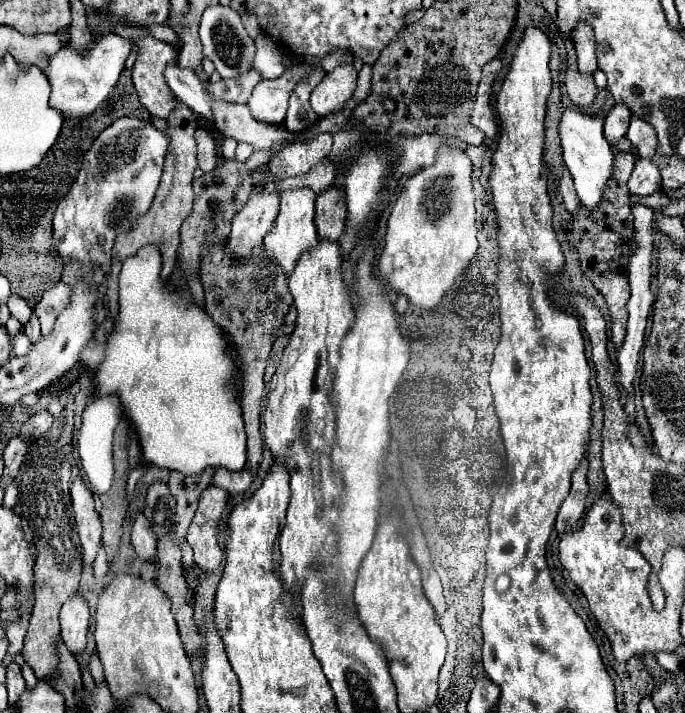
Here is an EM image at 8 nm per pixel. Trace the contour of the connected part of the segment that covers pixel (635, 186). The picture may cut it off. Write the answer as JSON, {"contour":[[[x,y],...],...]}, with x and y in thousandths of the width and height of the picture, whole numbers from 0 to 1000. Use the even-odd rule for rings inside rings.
{"contour":[[[940,222],[928,224],[923,247],[917,252],[917,264],[928,275],[946,275],[964,266],[964,238],[958,236],[958,230]]]}

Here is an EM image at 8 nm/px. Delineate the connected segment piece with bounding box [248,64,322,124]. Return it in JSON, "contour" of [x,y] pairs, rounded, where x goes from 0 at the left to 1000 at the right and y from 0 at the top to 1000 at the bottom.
{"contour":[[[435,90],[435,93],[418,95],[415,104],[403,112],[377,115],[362,143],[368,160],[377,168],[385,168],[394,174],[412,174],[426,126],[432,123],[438,112],[450,109],[461,98],[470,98],[470,95],[458,90]]]}

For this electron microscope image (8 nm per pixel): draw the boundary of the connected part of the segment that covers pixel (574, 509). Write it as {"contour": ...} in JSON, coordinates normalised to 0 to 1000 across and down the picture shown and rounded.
{"contour":[[[853,642],[847,648],[847,656],[835,665],[835,687],[829,693],[829,698],[823,701],[815,727],[812,727],[812,746],[823,749],[832,746],[835,738],[850,727],[853,712],[855,712],[855,696],[858,696],[858,673],[855,673],[855,662],[858,662],[858,645]]]}

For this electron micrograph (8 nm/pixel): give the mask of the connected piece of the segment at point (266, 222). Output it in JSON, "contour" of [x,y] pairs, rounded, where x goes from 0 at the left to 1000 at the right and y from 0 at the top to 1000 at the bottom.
{"contour":[[[382,264],[371,266],[359,289],[342,303],[339,325],[330,339],[330,351],[342,365],[362,365],[368,351],[382,345],[385,331],[400,320],[406,303],[406,272],[388,272]]]}

